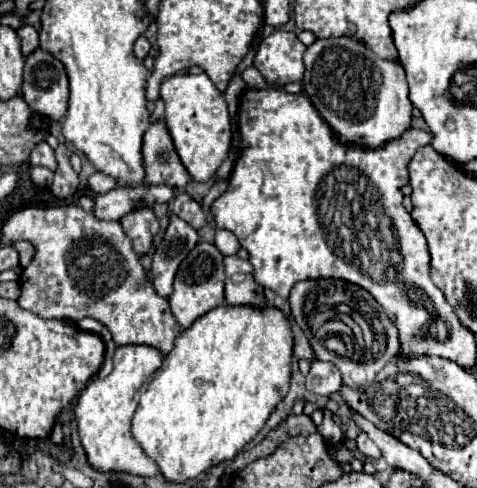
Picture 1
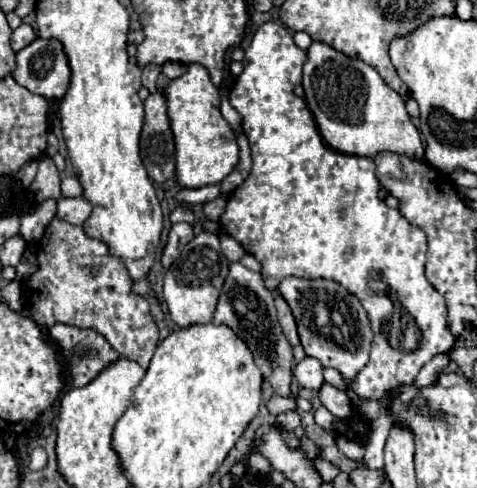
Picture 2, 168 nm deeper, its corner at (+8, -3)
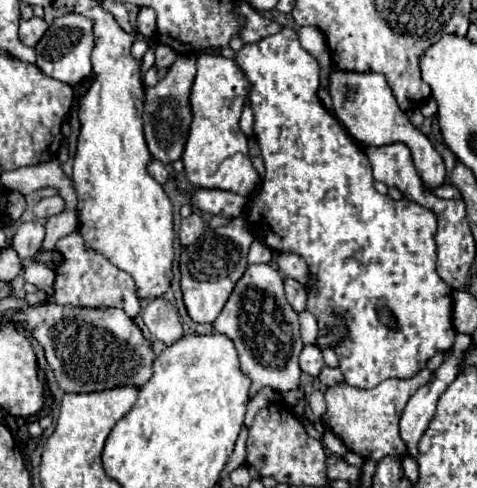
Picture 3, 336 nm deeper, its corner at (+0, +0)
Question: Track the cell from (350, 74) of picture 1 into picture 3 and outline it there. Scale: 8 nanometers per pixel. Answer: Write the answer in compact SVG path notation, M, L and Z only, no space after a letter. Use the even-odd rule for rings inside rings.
M332 69L330 73L330 97L334 103L334 113L344 125L344 129L360 143L360 145L388 145L388 143L404 143L412 151L412 159L416 171L428 189L436 189L446 179L446 169L440 153L432 147L426 135L422 135L406 117L406 113L396 105L392 91L382 73L344 73Z

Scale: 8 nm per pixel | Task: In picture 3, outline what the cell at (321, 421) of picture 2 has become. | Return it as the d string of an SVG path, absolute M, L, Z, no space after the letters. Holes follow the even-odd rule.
M422 369L412 379L386 379L372 389L350 387L346 381L342 381L334 387L328 387L324 393L328 401L328 411L324 413L322 423L328 425L330 431L342 439L348 451L360 455L362 459L372 459L378 463L386 455L400 457L406 453L406 443L402 441L398 431L400 415L410 395L414 395L418 387L428 383L430 377L432 377L432 371Z

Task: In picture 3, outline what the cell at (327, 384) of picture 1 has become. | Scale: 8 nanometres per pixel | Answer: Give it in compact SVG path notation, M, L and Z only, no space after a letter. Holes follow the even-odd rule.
M304 345L300 353L300 369L312 377L318 377L322 367L324 367L324 359L320 349L316 345Z

